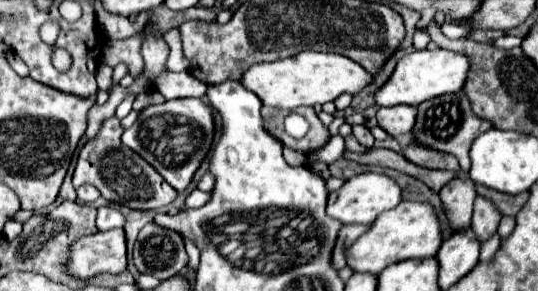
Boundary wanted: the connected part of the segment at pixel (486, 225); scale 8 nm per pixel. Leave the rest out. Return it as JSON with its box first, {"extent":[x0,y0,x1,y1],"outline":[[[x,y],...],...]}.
{"extent":[471,195,501,241],"outline":[[[477,195],[475,209],[473,209],[473,221],[471,221],[471,229],[475,231],[475,235],[479,235],[479,239],[485,241],[497,231],[499,221],[501,221],[501,213],[497,211],[497,207],[489,199]]]}

